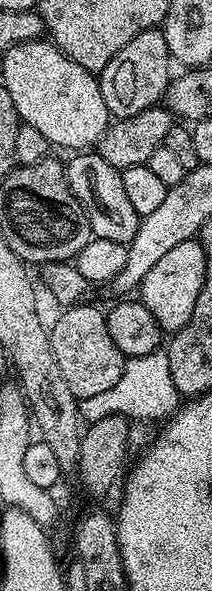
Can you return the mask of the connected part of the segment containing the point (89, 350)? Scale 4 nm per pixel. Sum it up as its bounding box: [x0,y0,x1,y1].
[49,306,125,400]

